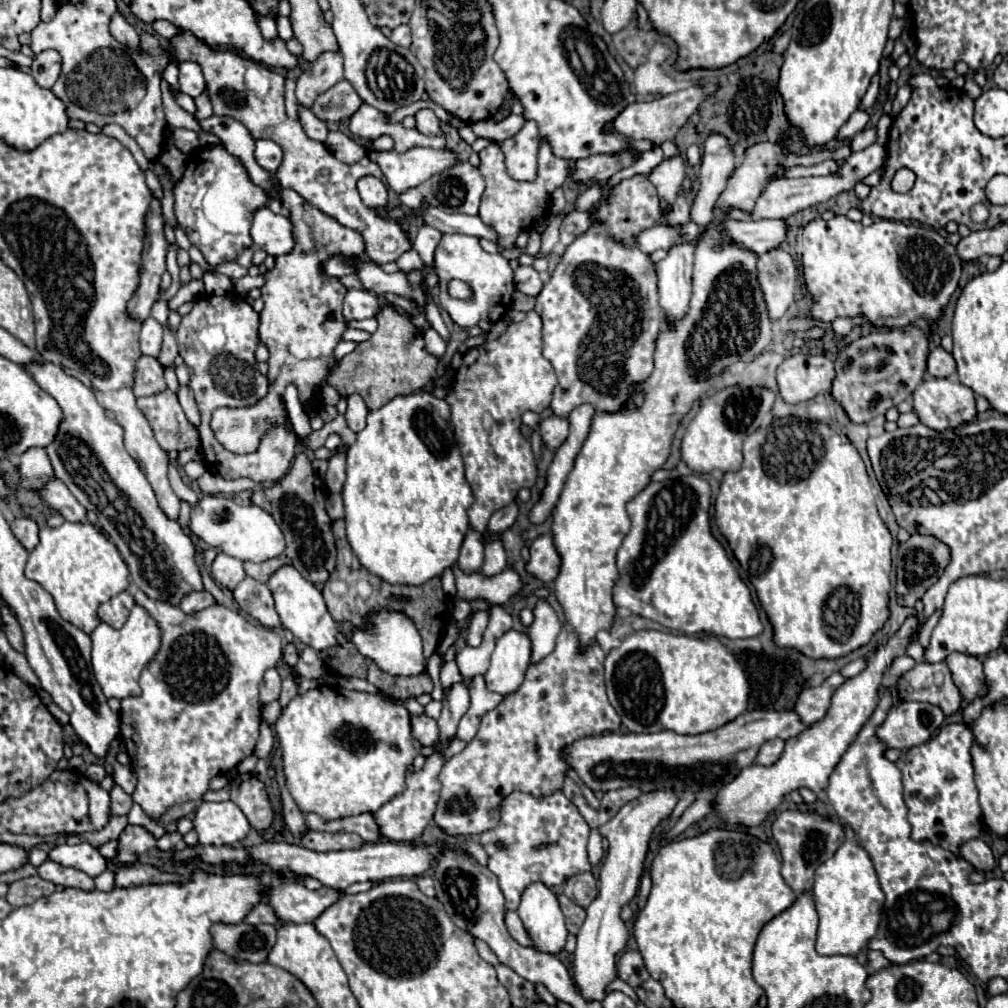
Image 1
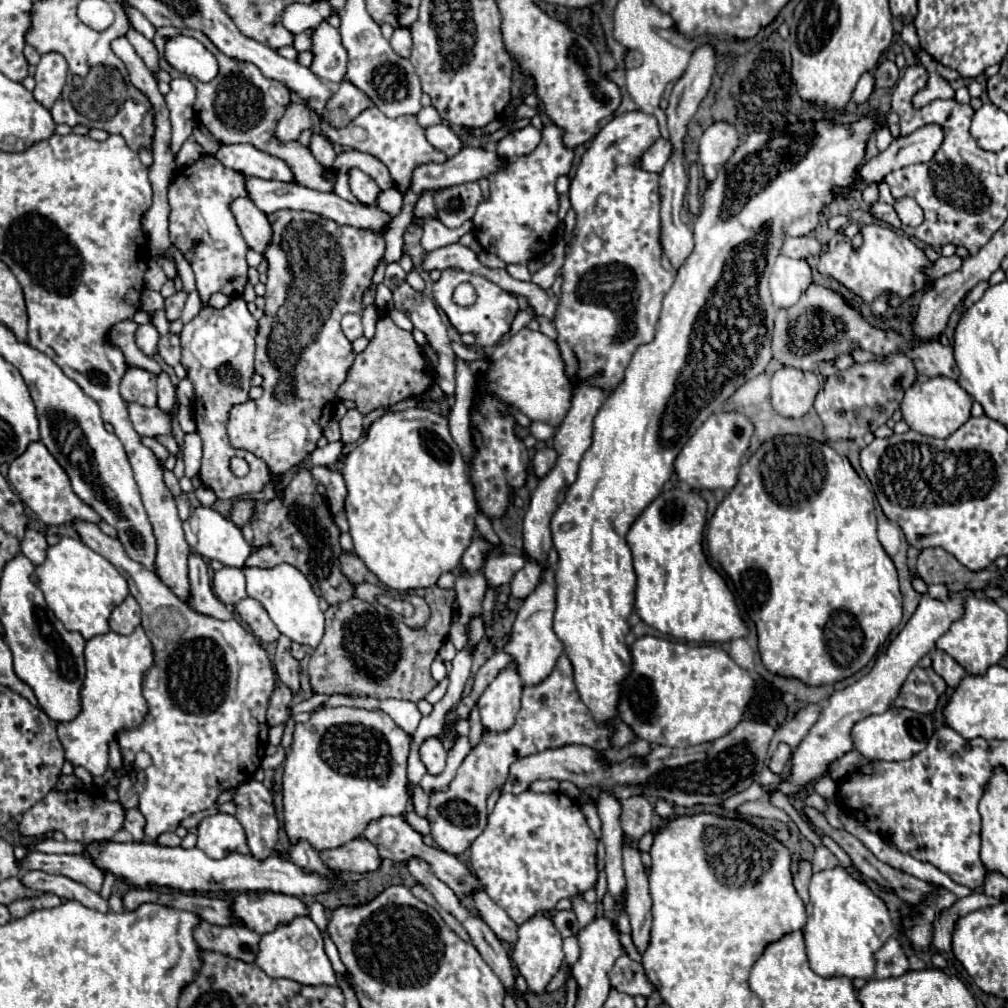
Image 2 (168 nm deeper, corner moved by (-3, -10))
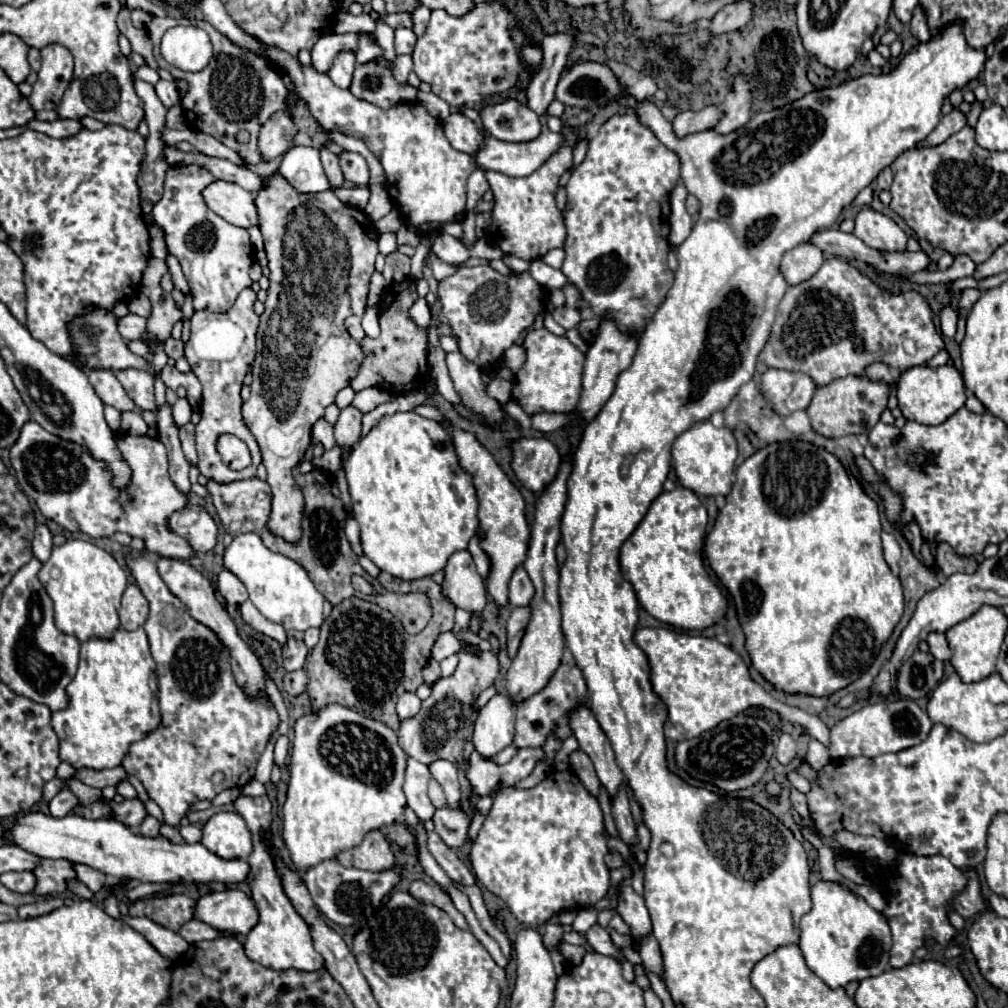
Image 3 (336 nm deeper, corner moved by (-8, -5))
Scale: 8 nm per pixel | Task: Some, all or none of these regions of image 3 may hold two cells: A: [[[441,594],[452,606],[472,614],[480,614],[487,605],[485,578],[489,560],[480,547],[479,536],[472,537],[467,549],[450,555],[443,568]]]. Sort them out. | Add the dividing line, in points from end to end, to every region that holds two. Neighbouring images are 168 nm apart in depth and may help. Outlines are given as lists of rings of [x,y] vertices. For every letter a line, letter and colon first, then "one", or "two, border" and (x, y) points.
A: two, border (467, 549), (475, 570), (484, 578)

